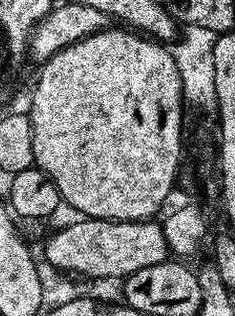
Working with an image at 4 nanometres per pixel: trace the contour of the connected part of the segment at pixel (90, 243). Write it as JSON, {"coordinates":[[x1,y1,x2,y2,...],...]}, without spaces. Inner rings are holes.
{"coordinates":[[85,217,57,229,45,241,45,257,65,273,78,273,81,277,130,277,143,267,170,260,171,252,162,226,156,220,104,221,98,217]]}

